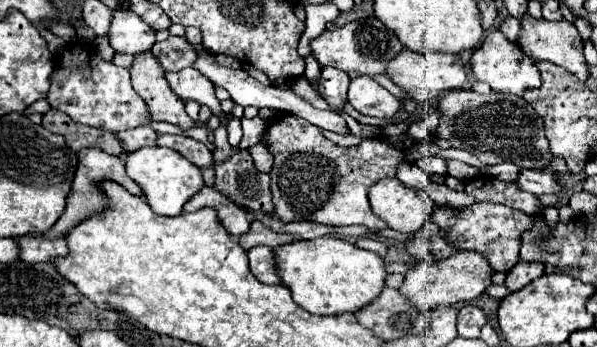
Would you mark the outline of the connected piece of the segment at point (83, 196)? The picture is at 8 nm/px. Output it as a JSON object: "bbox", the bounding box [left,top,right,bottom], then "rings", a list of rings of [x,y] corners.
{"bbox":[45,148,143,238],"rings":[[[87,148],[87,150],[79,150],[79,166],[77,166],[77,172],[75,172],[75,180],[73,180],[73,190],[71,194],[67,196],[67,208],[63,212],[63,216],[55,222],[55,226],[45,234],[47,238],[61,238],[67,234],[67,230],[71,230],[73,226],[77,226],[81,220],[97,214],[99,210],[105,210],[107,208],[107,200],[103,194],[99,194],[99,182],[103,180],[113,180],[117,184],[121,184],[129,194],[135,194],[135,196],[143,196],[141,188],[125,174],[125,164],[121,162],[121,158],[117,156],[111,156],[103,150],[97,150],[97,148]]]}

